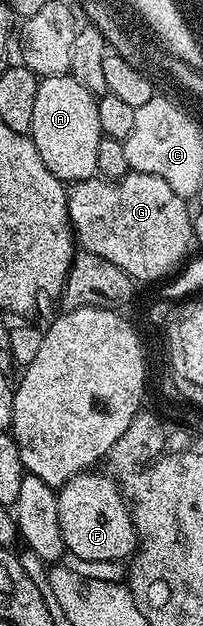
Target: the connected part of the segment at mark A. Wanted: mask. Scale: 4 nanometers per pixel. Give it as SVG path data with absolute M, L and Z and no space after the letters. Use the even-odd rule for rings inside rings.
M70 75L44 77L33 102L30 138L34 141L45 167L64 183L84 181L97 173L97 149L103 132L97 119L99 102Z

